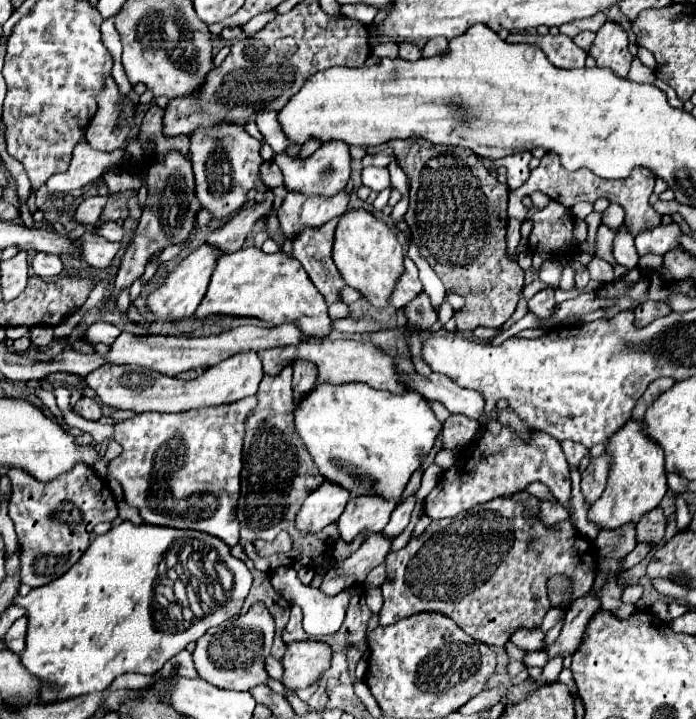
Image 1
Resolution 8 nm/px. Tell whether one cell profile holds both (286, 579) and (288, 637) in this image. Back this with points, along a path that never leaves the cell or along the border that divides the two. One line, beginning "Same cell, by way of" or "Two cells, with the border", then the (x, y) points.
Two cells, with the border (292, 605), (298, 605), (303, 610), (303, 629), (310, 636), (313, 637)

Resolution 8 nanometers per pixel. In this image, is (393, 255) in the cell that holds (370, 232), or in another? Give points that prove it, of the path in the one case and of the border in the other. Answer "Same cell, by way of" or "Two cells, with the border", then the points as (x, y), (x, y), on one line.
Same cell, by way of (383, 254)

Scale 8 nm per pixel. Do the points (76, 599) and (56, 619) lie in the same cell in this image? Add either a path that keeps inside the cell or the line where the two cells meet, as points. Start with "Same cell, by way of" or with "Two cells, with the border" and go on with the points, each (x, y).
Same cell, by way of (61, 606)

